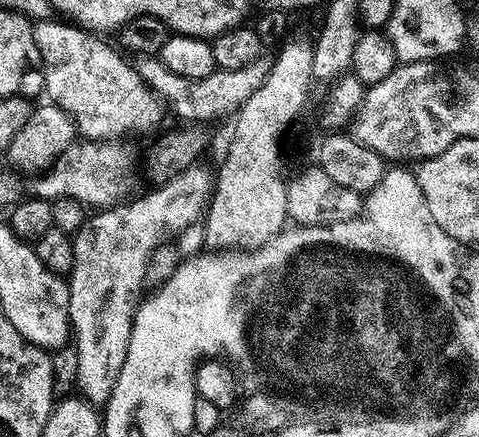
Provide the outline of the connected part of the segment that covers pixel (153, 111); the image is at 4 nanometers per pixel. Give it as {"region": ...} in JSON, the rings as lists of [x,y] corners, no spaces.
{"region":[[[51,17],[34,23],[36,45],[42,58],[44,73],[44,95],[49,102],[64,109],[74,118],[77,134],[86,141],[118,141],[122,135],[130,135],[133,131],[150,131],[162,123],[164,104],[153,89],[139,77],[137,70],[130,67],[105,43],[105,38],[91,33],[69,21],[59,21]]]}

